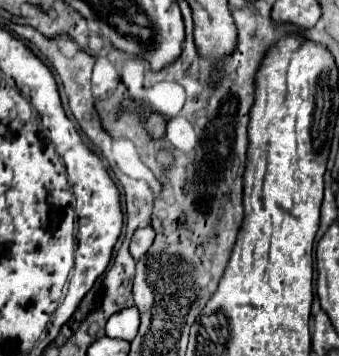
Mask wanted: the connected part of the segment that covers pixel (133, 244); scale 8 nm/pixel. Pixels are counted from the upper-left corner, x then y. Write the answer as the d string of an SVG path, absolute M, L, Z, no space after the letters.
M144 226L144 228L138 228L134 234L132 234L132 240L130 240L130 254L134 260L138 260L142 254L146 254L146 250L150 248L154 240L154 230L152 226Z

